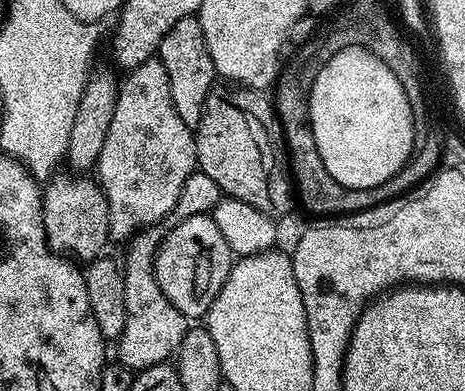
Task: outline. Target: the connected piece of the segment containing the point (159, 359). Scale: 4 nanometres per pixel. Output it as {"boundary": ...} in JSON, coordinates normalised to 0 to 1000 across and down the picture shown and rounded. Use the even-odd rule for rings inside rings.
{"boundary":[[[419,435],[394,465],[394,486],[385,496],[385,517],[368,527],[368,537],[344,563],[342,570],[308,583],[292,604],[275,616],[277,637],[265,662],[265,762],[273,780],[273,824],[265,831],[265,854],[247,875],[252,890],[249,918],[275,941],[301,946],[323,941],[335,931],[353,931],[378,903],[381,890],[394,875],[394,854],[402,836],[402,811],[342,742],[342,721],[333,711],[333,680],[329,652],[346,614],[394,568],[394,558],[411,558],[419,547],[456,545],[465,522],[475,514],[480,494],[471,476],[462,476],[456,455],[445,455],[430,435]]]}

